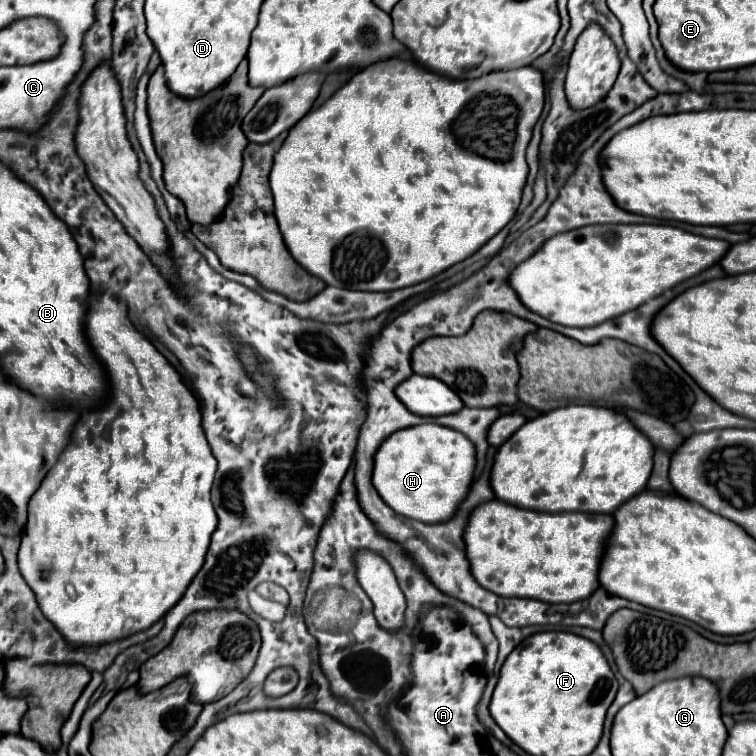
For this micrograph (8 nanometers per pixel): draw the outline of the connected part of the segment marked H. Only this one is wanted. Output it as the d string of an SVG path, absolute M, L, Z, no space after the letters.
M422 423L390 435L374 455L372 483L398 515L422 523L446 523L470 493L476 471L474 443L450 427Z

